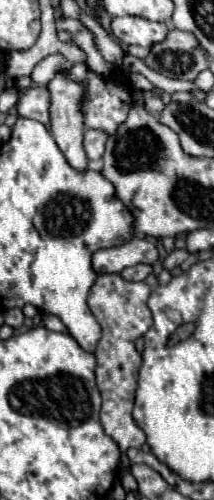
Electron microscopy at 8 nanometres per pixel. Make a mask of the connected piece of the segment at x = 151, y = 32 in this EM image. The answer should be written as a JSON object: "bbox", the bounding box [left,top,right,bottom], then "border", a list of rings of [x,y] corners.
{"bbox":[111,16,171,48],"border":[[[123,16],[123,18],[111,20],[113,36],[125,46],[137,44],[137,46],[149,48],[157,42],[163,42],[169,30],[171,28],[165,22],[151,22],[137,16]]]}

